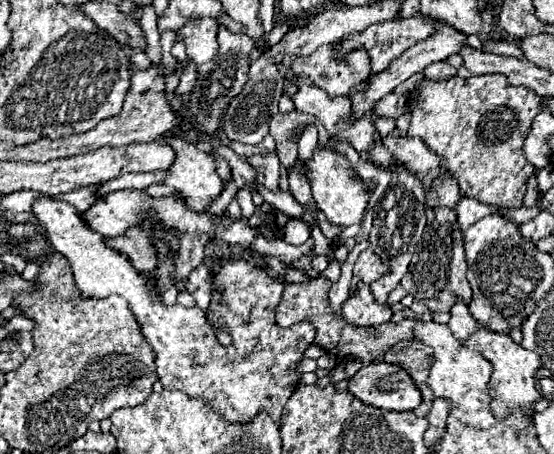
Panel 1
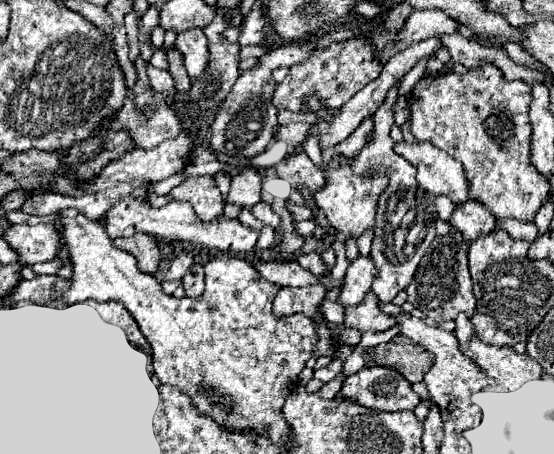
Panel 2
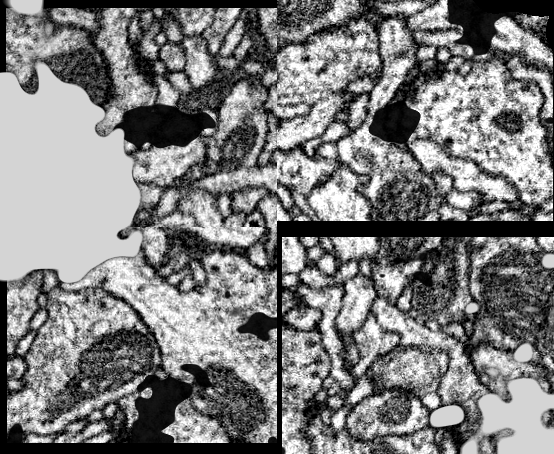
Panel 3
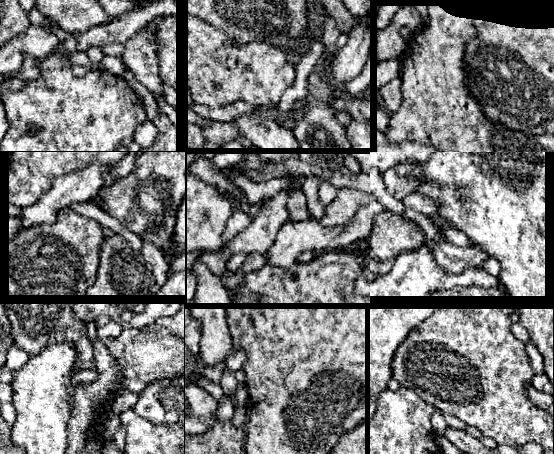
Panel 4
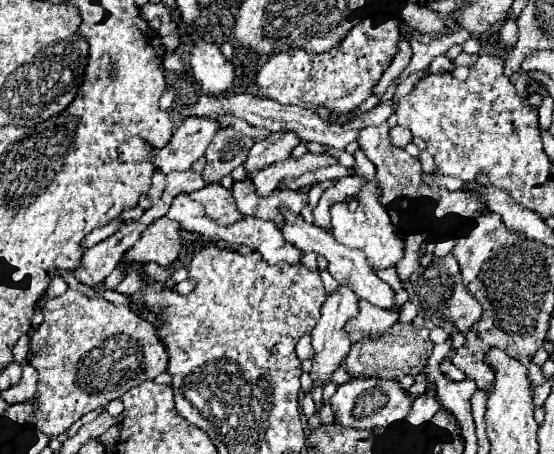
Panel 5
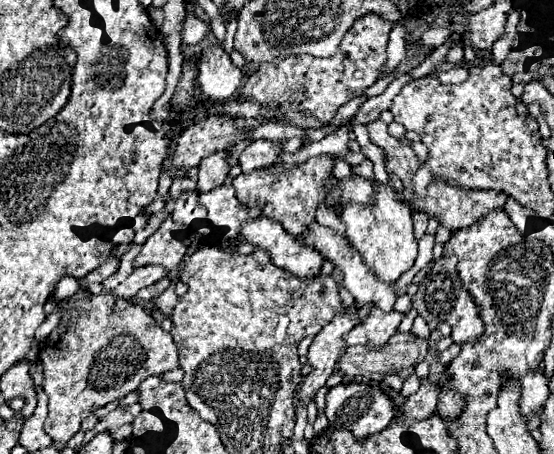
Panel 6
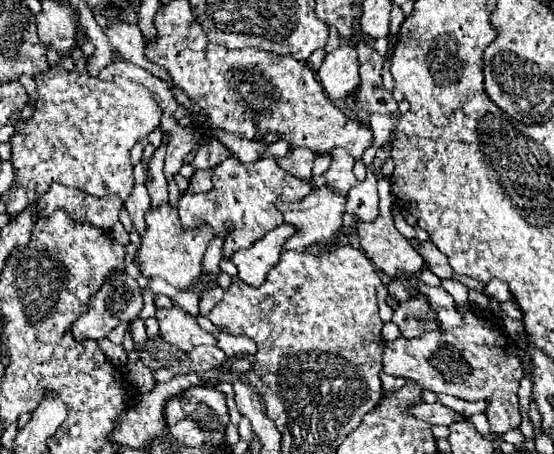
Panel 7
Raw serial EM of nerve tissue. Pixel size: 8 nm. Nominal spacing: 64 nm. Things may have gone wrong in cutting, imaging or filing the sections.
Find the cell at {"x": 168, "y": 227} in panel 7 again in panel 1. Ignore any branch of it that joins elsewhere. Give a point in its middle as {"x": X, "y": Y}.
{"x": 337, "y": 188}

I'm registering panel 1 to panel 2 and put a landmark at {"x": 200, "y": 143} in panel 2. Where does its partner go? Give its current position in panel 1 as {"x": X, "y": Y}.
{"x": 204, "y": 132}

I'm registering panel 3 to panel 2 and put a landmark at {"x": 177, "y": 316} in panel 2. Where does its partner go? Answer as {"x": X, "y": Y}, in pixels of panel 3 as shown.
{"x": 180, "y": 312}

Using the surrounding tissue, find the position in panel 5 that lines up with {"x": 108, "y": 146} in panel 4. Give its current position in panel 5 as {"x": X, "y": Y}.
{"x": 436, "y": 147}

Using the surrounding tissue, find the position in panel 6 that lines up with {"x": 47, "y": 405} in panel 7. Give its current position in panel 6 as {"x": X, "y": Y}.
{"x": 506, "y": 417}

